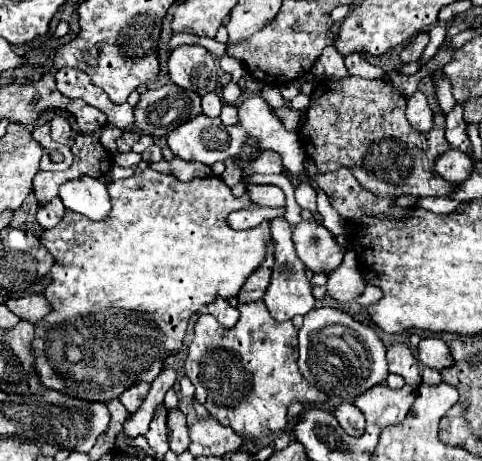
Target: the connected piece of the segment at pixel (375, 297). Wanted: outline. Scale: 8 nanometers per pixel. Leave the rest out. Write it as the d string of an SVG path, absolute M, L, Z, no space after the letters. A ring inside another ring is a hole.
M366 284L366 290L362 292L362 296L356 300L358 304L362 304L362 306L370 306L370 304L376 304L376 302L380 302L380 298L382 298L384 294L382 294L382 290L378 288L378 286L374 286L374 284Z

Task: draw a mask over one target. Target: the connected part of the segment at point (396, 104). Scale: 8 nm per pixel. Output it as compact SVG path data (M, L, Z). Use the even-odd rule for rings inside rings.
M324 78L312 92L312 104L298 136L306 154L316 160L320 172L344 166L378 198L398 198L408 194L416 198L450 196L454 194L456 184L446 182L434 170L438 156L451 148L445 136L444 116L443 112L434 114L430 132L420 134L406 120L406 98L388 86L384 78Z

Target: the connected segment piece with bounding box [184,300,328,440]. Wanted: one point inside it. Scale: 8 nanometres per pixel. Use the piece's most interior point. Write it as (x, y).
(247, 376)

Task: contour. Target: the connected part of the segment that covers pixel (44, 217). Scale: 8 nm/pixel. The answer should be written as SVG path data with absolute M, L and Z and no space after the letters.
M54 198L48 206L40 206L38 208L38 224L42 226L42 228L54 228L54 226L58 226L60 224L60 220L64 218L64 212L66 212L66 208L64 208L64 204L60 202L60 198Z

